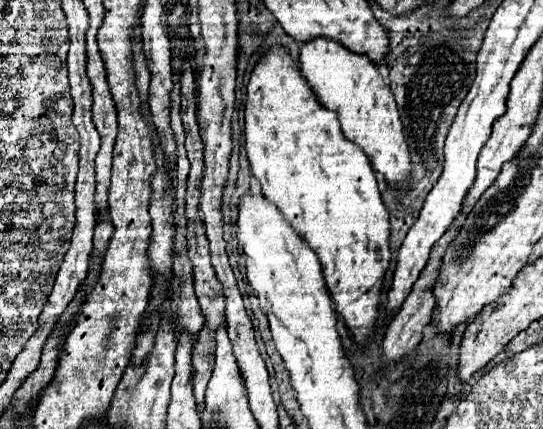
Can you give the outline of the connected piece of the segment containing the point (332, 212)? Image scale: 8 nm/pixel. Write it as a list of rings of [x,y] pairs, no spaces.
[[[274,47],[266,57],[260,59],[256,69],[252,71],[248,83],[248,97],[244,107],[246,119],[246,153],[250,161],[252,175],[260,181],[262,195],[270,199],[284,215],[284,219],[292,225],[292,229],[310,245],[322,265],[326,289],[336,303],[336,311],[342,317],[354,341],[362,347],[374,335],[374,325],[378,319],[378,303],[384,273],[390,267],[390,223],[388,211],[382,203],[374,169],[364,155],[364,151],[348,141],[338,123],[338,115],[334,111],[324,109],[306,79],[296,69],[292,57],[286,49]]]

